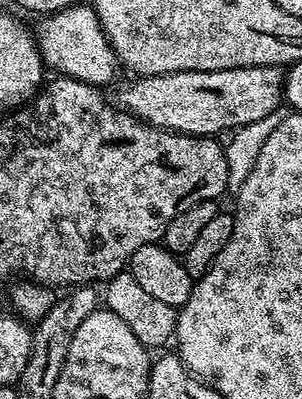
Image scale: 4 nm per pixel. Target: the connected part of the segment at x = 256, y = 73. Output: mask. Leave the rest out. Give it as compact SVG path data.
M240 67L239 69L223 69L222 71L176 71L170 75L147 75L134 78L134 83L129 83L121 92L118 93L116 102L124 110L136 115L145 123L150 123L152 127L163 127L166 131L178 131L181 135L200 135L202 137L220 136L220 131L232 132L234 129L247 126L249 122L260 121L267 117L273 110L280 108L283 103L285 93L285 75L282 68L279 67Z

